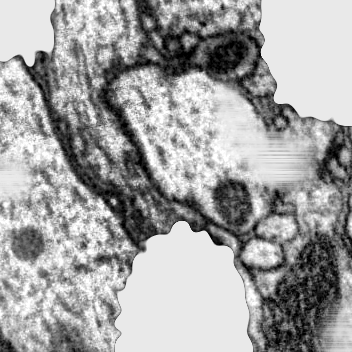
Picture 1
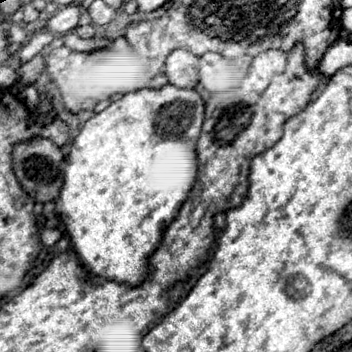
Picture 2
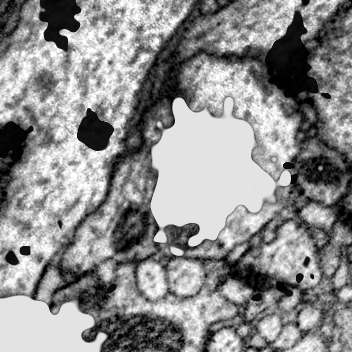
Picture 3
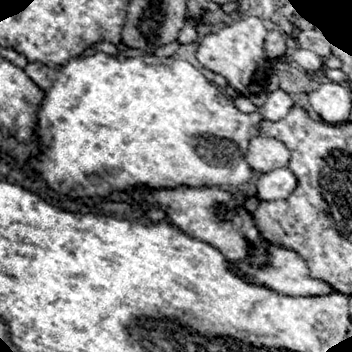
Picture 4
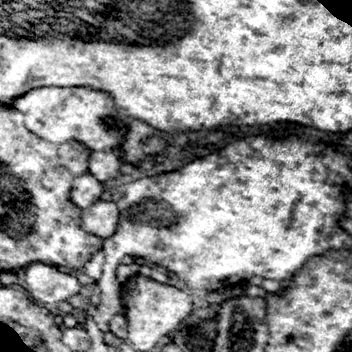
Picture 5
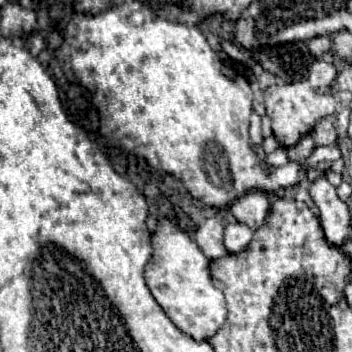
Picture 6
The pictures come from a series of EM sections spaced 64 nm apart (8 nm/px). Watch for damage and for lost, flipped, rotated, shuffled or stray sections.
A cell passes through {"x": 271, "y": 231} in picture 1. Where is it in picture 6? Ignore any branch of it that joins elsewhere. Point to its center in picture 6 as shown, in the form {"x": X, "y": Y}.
{"x": 252, "y": 210}

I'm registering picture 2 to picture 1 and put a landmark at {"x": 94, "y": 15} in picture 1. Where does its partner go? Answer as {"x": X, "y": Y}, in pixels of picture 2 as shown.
{"x": 59, "y": 314}

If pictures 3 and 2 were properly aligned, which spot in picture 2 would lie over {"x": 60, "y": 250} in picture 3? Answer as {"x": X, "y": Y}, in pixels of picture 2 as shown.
{"x": 301, "y": 117}

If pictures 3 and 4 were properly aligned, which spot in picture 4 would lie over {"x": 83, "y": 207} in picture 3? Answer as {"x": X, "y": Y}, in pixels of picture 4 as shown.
{"x": 221, "y": 263}

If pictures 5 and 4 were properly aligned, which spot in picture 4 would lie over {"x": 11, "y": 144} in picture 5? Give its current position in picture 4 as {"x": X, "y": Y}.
{"x": 327, "y": 249}

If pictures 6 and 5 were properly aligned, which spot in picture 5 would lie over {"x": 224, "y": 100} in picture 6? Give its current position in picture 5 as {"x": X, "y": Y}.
{"x": 209, "y": 260}

